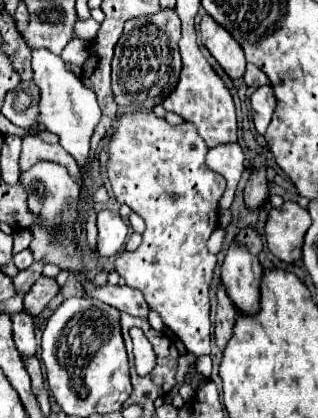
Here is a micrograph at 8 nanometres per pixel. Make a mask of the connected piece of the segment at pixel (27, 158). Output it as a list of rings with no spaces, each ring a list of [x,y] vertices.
[[[24,137],[22,141],[22,155],[20,155],[20,171],[28,171],[28,167],[36,165],[38,161],[54,161],[62,167],[68,167],[68,173],[76,179],[76,183],[82,183],[82,173],[72,155],[68,155],[58,143],[50,145],[36,137]]]

